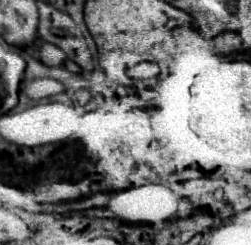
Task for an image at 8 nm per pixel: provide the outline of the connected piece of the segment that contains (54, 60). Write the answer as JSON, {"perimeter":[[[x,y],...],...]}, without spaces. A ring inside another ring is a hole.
{"perimeter":[[[42,42],[42,46],[40,46],[40,62],[42,64],[60,64],[62,58],[64,58],[64,52],[58,46],[54,46],[50,42]]]}

